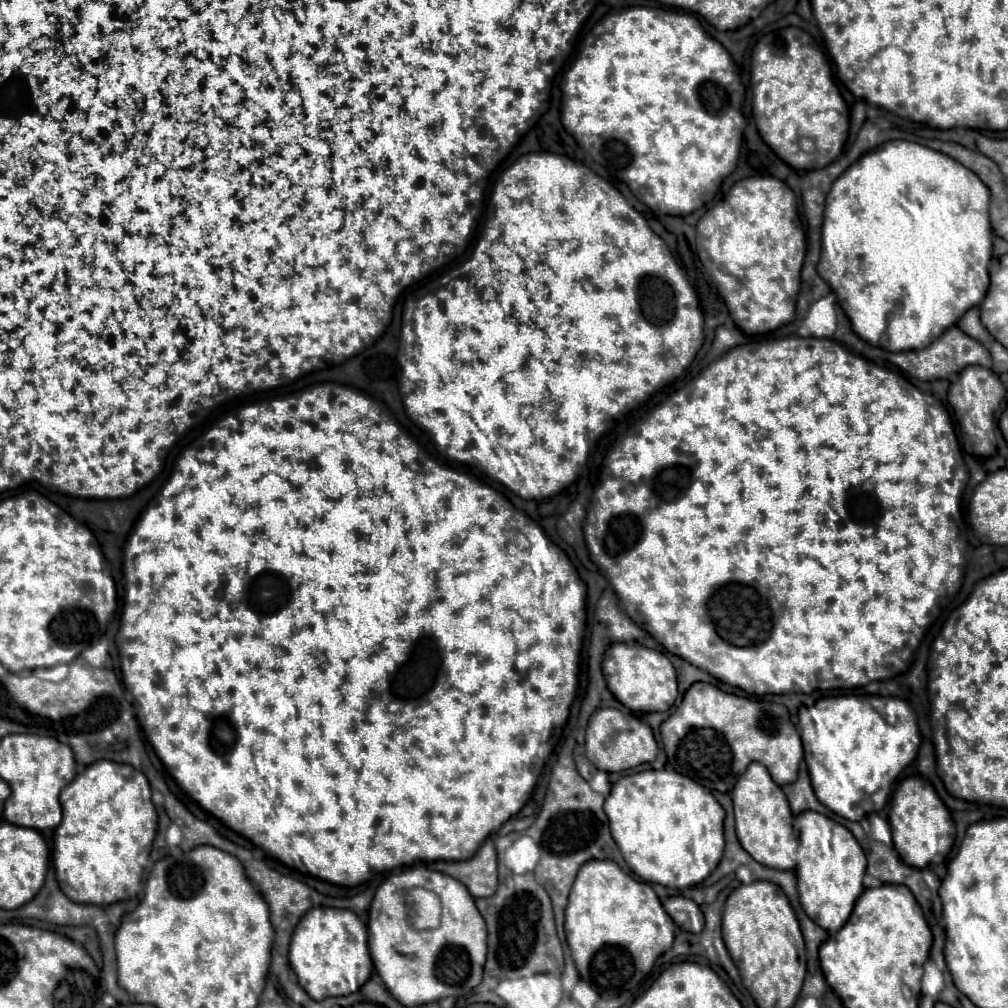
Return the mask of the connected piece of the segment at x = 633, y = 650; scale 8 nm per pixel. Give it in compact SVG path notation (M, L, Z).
M611 644L601 662L603 676L615 698L633 712L667 712L677 698L677 676L669 658L641 644Z

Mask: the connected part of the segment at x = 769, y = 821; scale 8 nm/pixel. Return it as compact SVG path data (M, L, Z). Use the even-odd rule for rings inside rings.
M751 762L733 788L733 806L737 822L737 838L741 846L763 866L775 870L795 870L797 836L793 832L793 814L783 790L771 780L765 766Z

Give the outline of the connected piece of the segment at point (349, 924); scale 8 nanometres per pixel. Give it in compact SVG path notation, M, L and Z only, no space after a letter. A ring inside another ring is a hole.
M317 906L311 908L297 924L291 946L289 964L295 970L301 988L313 998L349 996L357 992L373 972L373 962L367 948L367 926L351 910Z

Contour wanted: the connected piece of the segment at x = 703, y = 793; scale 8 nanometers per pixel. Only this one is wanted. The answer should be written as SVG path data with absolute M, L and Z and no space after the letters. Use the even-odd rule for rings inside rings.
M645 770L619 778L603 810L627 866L645 882L683 890L703 882L721 860L725 810L711 792L675 770Z

